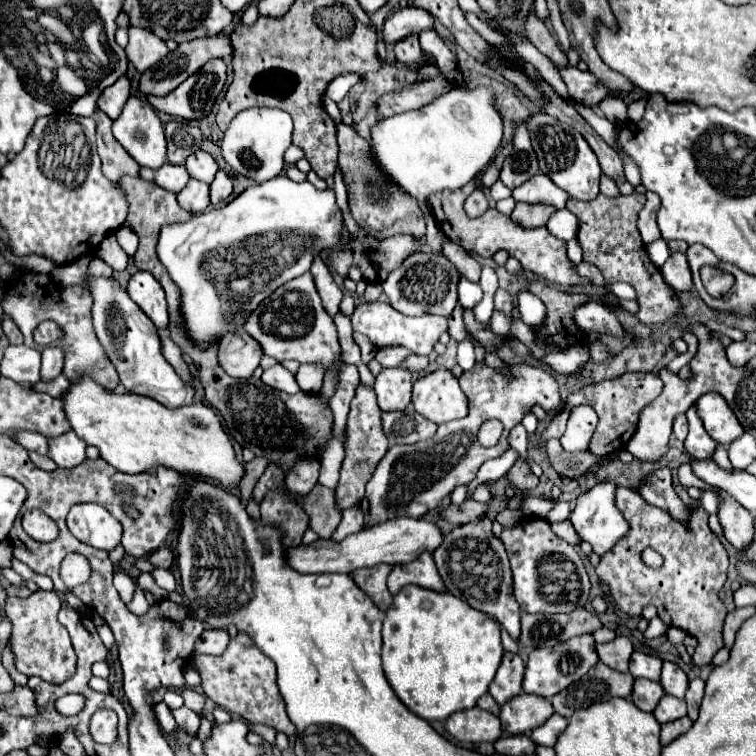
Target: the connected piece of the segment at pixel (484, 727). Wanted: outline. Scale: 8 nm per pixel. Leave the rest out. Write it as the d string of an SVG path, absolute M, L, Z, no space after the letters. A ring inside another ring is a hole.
M479 707L453 713L445 721L445 729L453 739L463 741L463 743L497 741L501 737L499 719Z

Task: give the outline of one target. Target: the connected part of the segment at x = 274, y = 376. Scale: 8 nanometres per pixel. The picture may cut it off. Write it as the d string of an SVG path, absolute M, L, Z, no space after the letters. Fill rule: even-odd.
M275 365L271 369L265 369L263 375L261 375L261 381L267 383L269 387L273 389L279 389L279 391L285 391L285 393L295 393L299 391L299 385L293 377L293 373L289 373L283 365Z

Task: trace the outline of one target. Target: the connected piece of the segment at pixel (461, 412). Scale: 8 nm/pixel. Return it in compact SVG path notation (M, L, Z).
M437 369L413 383L413 407L439 425L465 417L467 397L451 371Z

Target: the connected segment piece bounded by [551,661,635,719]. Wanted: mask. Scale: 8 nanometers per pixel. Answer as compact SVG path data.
M599 661L577 683L551 697L551 703L555 707L555 713L569 719L575 711L591 707L601 701L609 701L613 697L631 699L633 681L635 679L629 673L619 673Z

